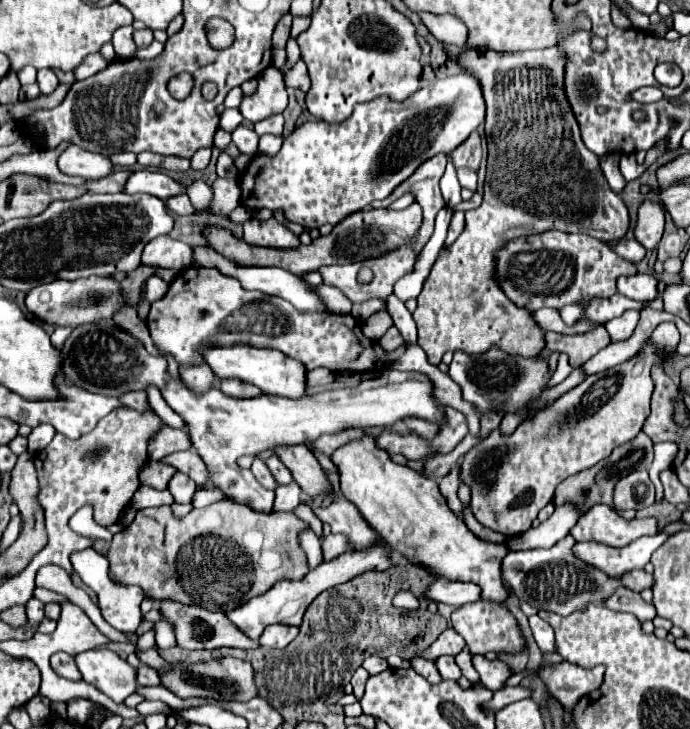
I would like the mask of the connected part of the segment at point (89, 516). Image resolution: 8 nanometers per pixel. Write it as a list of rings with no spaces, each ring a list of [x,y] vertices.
[[[89,505],[80,508],[70,518],[68,524],[73,531],[83,536],[99,538],[105,542],[109,542],[113,538],[113,534],[107,528],[99,526],[95,522],[93,509]]]

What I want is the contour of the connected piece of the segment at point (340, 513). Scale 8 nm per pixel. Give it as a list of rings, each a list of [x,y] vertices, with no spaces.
[[[335,496],[329,506],[323,506],[321,502],[313,498],[303,500],[321,522],[327,522],[331,526],[333,534],[347,534],[351,540],[349,550],[359,550],[359,548],[369,548],[379,540],[379,536],[371,530],[371,526],[363,520],[355,504],[351,504],[343,496]]]

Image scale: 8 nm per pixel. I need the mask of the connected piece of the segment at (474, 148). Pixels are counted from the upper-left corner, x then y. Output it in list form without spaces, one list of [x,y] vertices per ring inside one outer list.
[[[473,132],[459,148],[455,148],[455,152],[451,154],[455,168],[471,168],[477,170],[479,162],[481,162],[481,138],[477,132]]]

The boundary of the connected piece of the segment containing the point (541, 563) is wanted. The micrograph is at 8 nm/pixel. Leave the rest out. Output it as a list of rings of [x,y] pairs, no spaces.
[[[565,536],[553,548],[535,548],[527,552],[509,552],[503,558],[503,582],[513,586],[519,600],[535,606],[537,610],[549,610],[561,616],[569,616],[577,610],[587,608],[589,604],[603,604],[613,592],[621,586],[631,588],[633,592],[641,592],[645,588],[653,588],[655,578],[645,570],[633,570],[623,576],[611,578],[599,568],[579,560],[573,552],[575,540],[573,536]]]

